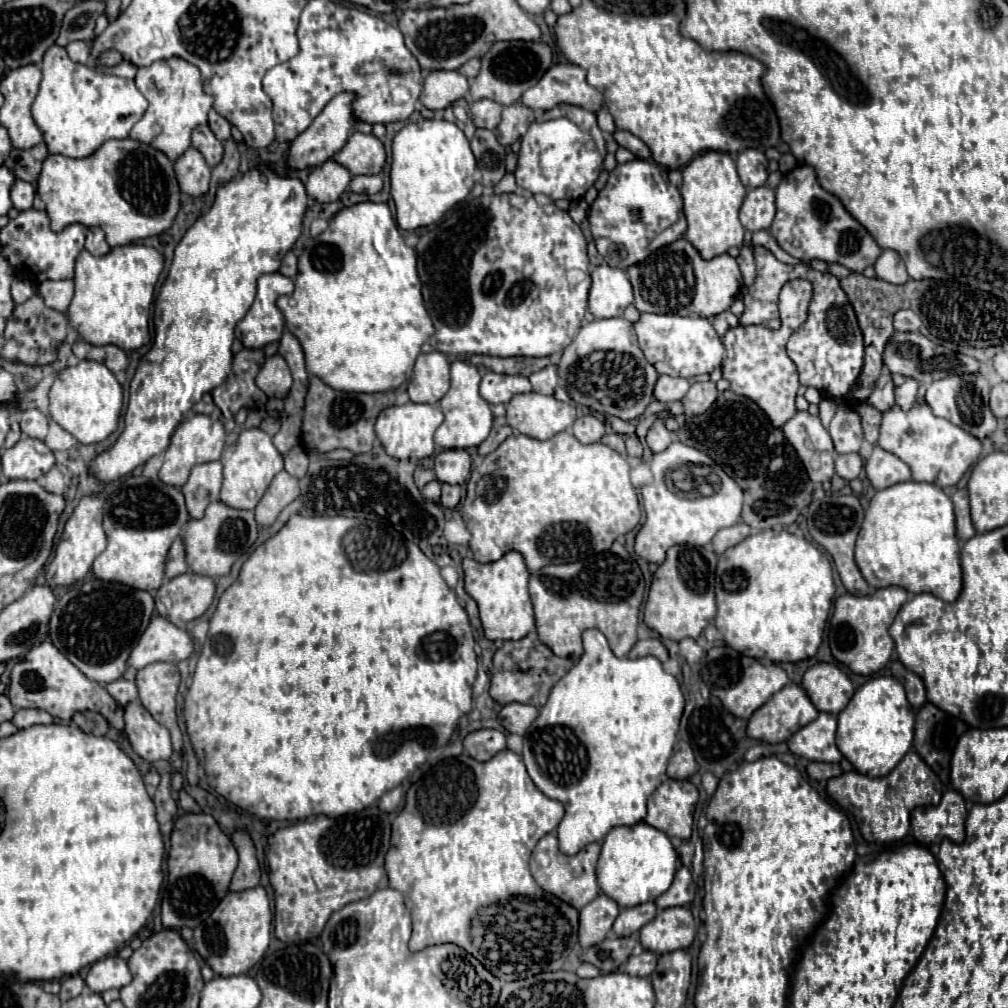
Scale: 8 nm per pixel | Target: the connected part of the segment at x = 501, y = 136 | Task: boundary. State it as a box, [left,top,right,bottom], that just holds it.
[495,103,535,145]

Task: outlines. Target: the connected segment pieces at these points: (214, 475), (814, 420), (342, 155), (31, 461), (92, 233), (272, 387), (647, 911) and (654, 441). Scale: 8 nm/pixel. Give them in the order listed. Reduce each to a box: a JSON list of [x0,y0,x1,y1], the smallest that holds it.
[[181,461,223,519],[783,411,835,483],[333,131,385,175],[1,437,55,479],[85,227,111,255],[255,355,293,399],[613,901,655,937],[647,419,673,453]]

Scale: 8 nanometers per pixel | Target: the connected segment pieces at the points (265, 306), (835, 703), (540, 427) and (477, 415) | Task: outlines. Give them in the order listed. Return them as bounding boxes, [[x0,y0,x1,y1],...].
[[235,273,293,349],[803,663,853,715],[507,393,575,439],[435,359,493,449]]

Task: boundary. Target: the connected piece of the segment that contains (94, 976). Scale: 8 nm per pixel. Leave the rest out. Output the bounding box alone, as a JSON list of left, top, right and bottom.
[85,955,131,993]

